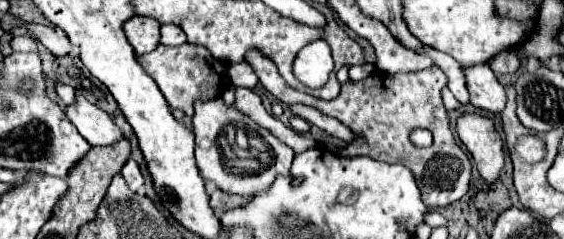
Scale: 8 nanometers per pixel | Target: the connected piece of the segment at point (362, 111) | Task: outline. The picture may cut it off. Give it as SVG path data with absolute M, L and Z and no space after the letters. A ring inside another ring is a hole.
M247 55L247 63L253 67L253 71L259 77L259 83L281 103L293 105L313 105L323 115L335 117L345 127L349 127L355 133L355 139L347 143L347 147L341 149L343 157L355 157L357 153L365 153L377 161L387 163L401 163L409 167L415 175L417 187L423 193L423 203L429 209L439 209L453 205L469 191L469 179L471 179L471 163L465 151L455 143L451 131L447 113L441 101L441 89L447 85L447 77L439 67L429 67L423 71L413 73L373 73L367 79L361 81L347 81L341 85L341 93L331 99L323 101L307 93L293 91L287 87L281 79L281 75L275 71L275 65L267 63L265 55ZM415 127L429 129L435 137L431 147L419 149L409 143L409 131Z

